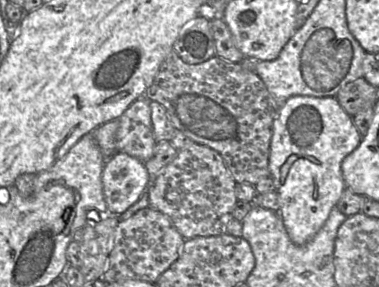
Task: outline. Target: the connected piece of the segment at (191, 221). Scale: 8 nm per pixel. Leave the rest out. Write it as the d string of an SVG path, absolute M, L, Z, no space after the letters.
M191 143L150 180L148 207L166 215L183 238L227 233L236 202L236 182L221 155L208 146Z

